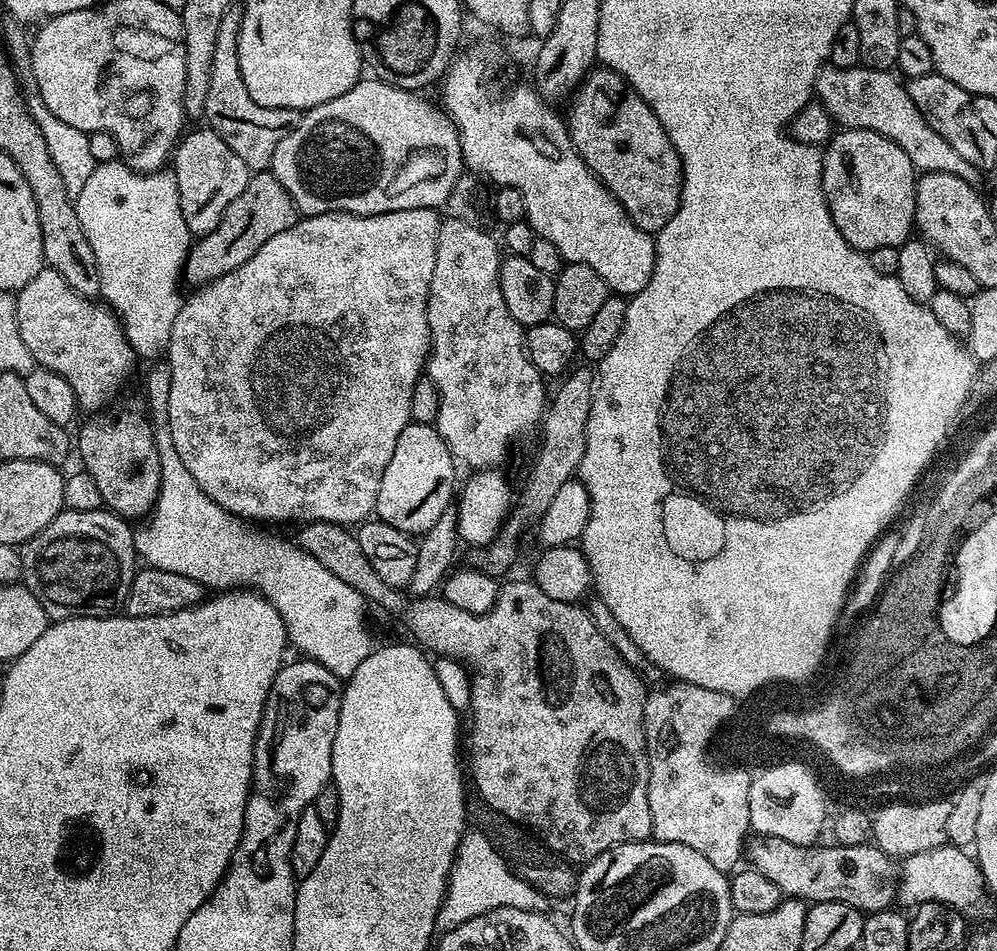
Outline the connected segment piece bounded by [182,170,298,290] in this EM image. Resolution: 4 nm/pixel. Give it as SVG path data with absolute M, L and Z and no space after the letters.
M260 170L249 175L246 190L226 206L226 214L214 226L210 234L199 237L188 250L188 257L184 260L182 273L183 283L189 284L189 289L199 290L212 280L222 278L230 270L242 266L264 243L270 242L274 234L282 234L282 230L290 230L298 219L296 203L290 198L286 186L278 182L271 171Z

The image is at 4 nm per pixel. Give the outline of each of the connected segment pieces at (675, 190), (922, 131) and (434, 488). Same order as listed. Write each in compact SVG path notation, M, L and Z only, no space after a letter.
M603 66L584 77L570 103L568 136L582 162L622 205L634 226L649 234L660 232L680 205L684 167L654 110L632 91L619 72Z
M825 66L816 76L814 96L826 111L832 113L837 125L874 130L874 134L882 134L902 146L912 165L921 173L949 172L969 182L978 176L978 169L962 159L958 150L954 150L954 146L950 146L950 142L930 126L930 122L926 122L922 110L914 106L914 98L910 98L905 81L895 71L867 66Z
M409 422L406 430L398 434L394 454L390 454L390 462L386 465L386 474L382 474L375 515L409 534L422 534L430 530L430 526L442 518L442 510L453 503L458 488L456 471L458 465L440 431L431 424Z

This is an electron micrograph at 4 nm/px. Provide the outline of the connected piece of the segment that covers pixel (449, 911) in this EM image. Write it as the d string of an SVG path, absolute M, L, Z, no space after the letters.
M479 830L465 831L460 837L452 872L448 875L448 890L440 913L436 915L437 929L447 930L470 922L478 914L486 914L495 908L517 908L527 912L544 912L546 898L526 881L514 876L505 860L497 857L494 846Z

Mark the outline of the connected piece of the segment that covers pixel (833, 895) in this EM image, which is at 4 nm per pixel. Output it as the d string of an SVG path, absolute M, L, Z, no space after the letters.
M753 835L746 844L746 860L758 874L766 874L774 886L785 897L817 904L818 902L842 902L854 906L859 912L883 912L893 907L897 899L898 864L893 857L886 855L880 848L871 843L858 846L842 846L835 842L817 842L814 844L795 844L786 842L786 838Z

